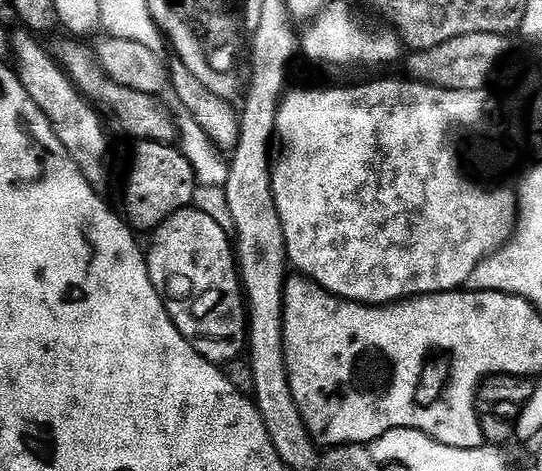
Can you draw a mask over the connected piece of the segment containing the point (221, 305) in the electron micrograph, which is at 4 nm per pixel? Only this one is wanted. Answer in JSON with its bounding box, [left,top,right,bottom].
[146,207,248,365]

